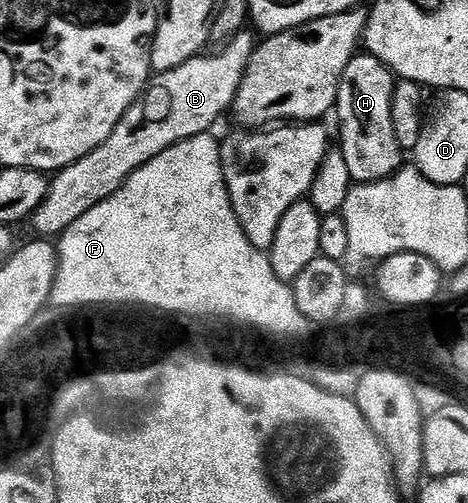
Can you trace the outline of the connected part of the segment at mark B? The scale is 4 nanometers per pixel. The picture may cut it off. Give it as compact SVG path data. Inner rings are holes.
M243 29L229 36L227 43L230 44L215 55L199 53L176 69L155 74L141 97L126 110L108 138L92 149L92 153L80 157L80 161L68 165L49 180L44 201L32 216L34 235L61 236L77 219L84 217L88 209L112 197L112 193L122 187L127 177L164 153L164 149L185 139L207 134L211 130L210 126L226 110L229 112L233 108L234 98L246 75L246 67L254 56L256 39L248 32Z

